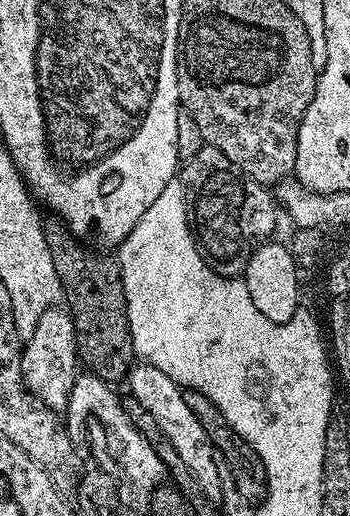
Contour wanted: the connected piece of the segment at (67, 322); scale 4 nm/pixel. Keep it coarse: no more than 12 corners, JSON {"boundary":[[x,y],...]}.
{"boundary":[[47,310],[23,346],[23,383],[66,411],[81,359],[70,313]]}

